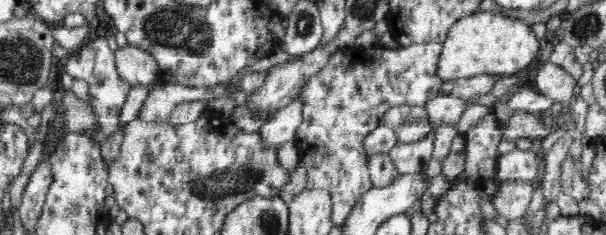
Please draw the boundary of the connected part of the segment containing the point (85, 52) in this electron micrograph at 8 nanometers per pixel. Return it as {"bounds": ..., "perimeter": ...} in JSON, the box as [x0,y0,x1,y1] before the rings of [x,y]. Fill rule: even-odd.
{"bounds":[61,37,131,144],"perimeter":[[[104,37],[93,40],[86,46],[71,52],[64,59],[63,67],[61,68],[66,75],[70,75],[73,80],[84,81],[89,86],[92,101],[90,106],[96,114],[96,118],[100,120],[100,133],[92,136],[96,141],[101,141],[101,144],[106,141],[105,137],[109,136],[116,128],[119,122],[119,115],[127,98],[127,93],[131,89],[124,80],[118,76],[115,65],[115,53],[110,50],[108,41]]]}

